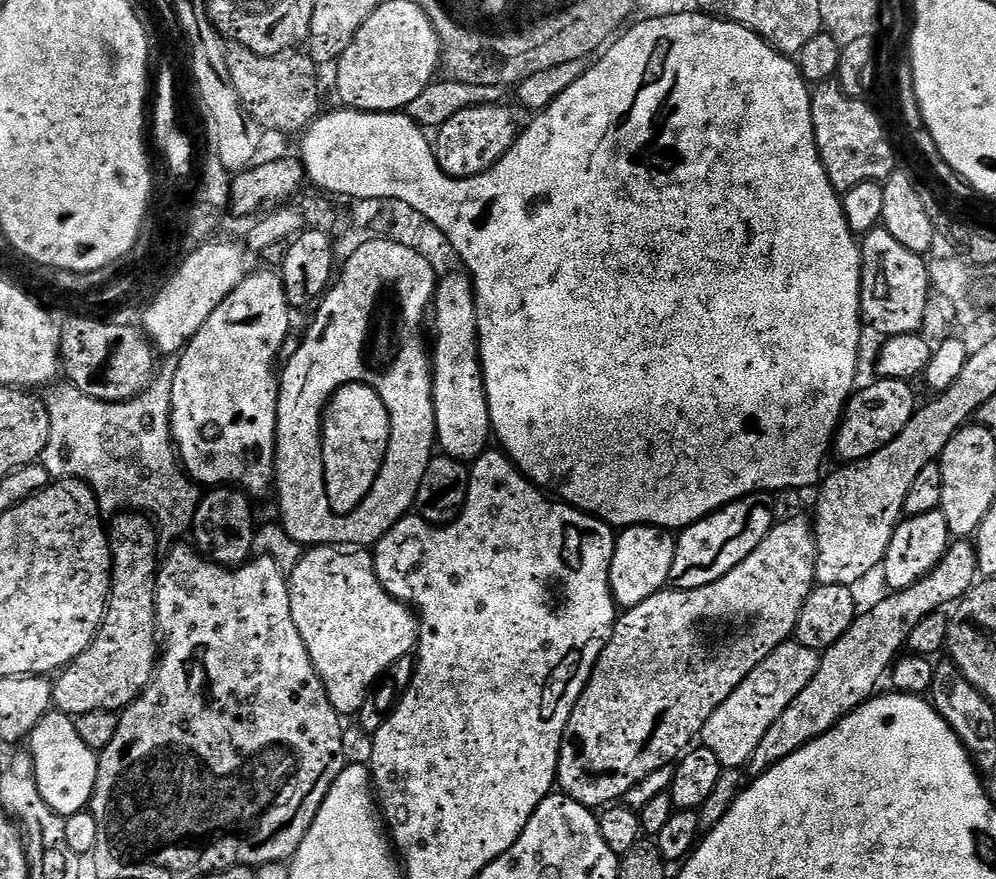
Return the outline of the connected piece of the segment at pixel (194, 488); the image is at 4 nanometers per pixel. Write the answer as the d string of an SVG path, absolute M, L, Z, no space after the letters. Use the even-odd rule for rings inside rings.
M169 362L165 368L163 365L149 388L122 402L90 398L67 382L53 383L42 396L50 414L50 438L39 458L39 463L46 466L49 477L56 480L80 480L87 484L96 496L101 513L130 511L147 514L154 521L159 535L163 539L165 536L168 542L183 537L180 535L191 529L202 495L201 485L184 471L172 439L172 379L175 373L175 363Z

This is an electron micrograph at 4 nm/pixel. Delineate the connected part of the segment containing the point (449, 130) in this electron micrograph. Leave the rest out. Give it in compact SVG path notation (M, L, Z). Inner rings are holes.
M495 102L468 107L454 114L437 131L434 147L440 168L450 177L464 179L490 169L512 148L520 133L513 112Z

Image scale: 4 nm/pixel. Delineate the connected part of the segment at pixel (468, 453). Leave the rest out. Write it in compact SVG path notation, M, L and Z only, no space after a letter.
M463 271L456 272L453 276L448 276L439 281L436 298L434 301L434 320L436 316L436 336L434 332L434 375L432 378L432 393L434 394L434 410L436 411L436 438L438 448L445 456L453 456L455 460L471 462L477 460L482 453L489 451L490 444L488 439L493 439L492 423L490 422L490 406L486 398L486 390L484 389L484 368L480 365L480 331L478 330L478 322L476 321L476 292L472 289L472 277Z

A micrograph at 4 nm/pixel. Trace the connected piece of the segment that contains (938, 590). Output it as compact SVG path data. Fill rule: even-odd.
M956 538L949 543L942 562L938 562L938 566L934 566L934 570L917 584L893 591L888 594L892 596L878 601L869 612L861 611L850 630L822 653L818 670L814 678L810 678L806 690L802 690L802 694L786 706L778 722L766 730L762 742L758 742L754 754L748 759L747 775L752 778L760 776L802 746L825 736L839 720L877 695L880 679L889 675L894 661L907 645L910 630L914 630L914 626L930 613L963 600L976 587L979 576L975 543L968 538Z

